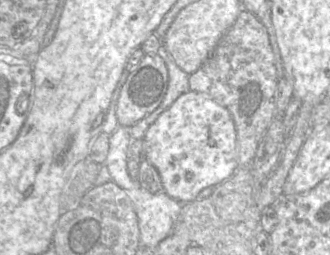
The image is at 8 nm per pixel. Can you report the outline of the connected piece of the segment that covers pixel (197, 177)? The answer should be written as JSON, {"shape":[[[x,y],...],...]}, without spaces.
{"shape":[[[188,91],[181,96],[179,96],[176,101],[165,110],[156,121],[148,128],[145,137],[145,151],[146,151],[146,159],[157,169],[159,175],[161,177],[161,181],[163,184],[164,191],[175,200],[180,203],[188,203],[196,200],[198,194],[208,186],[217,186],[220,183],[229,179],[239,168],[237,161],[237,144],[236,144],[236,128],[232,118],[231,113],[224,106],[217,103],[210,96],[196,92],[196,91]]]}

